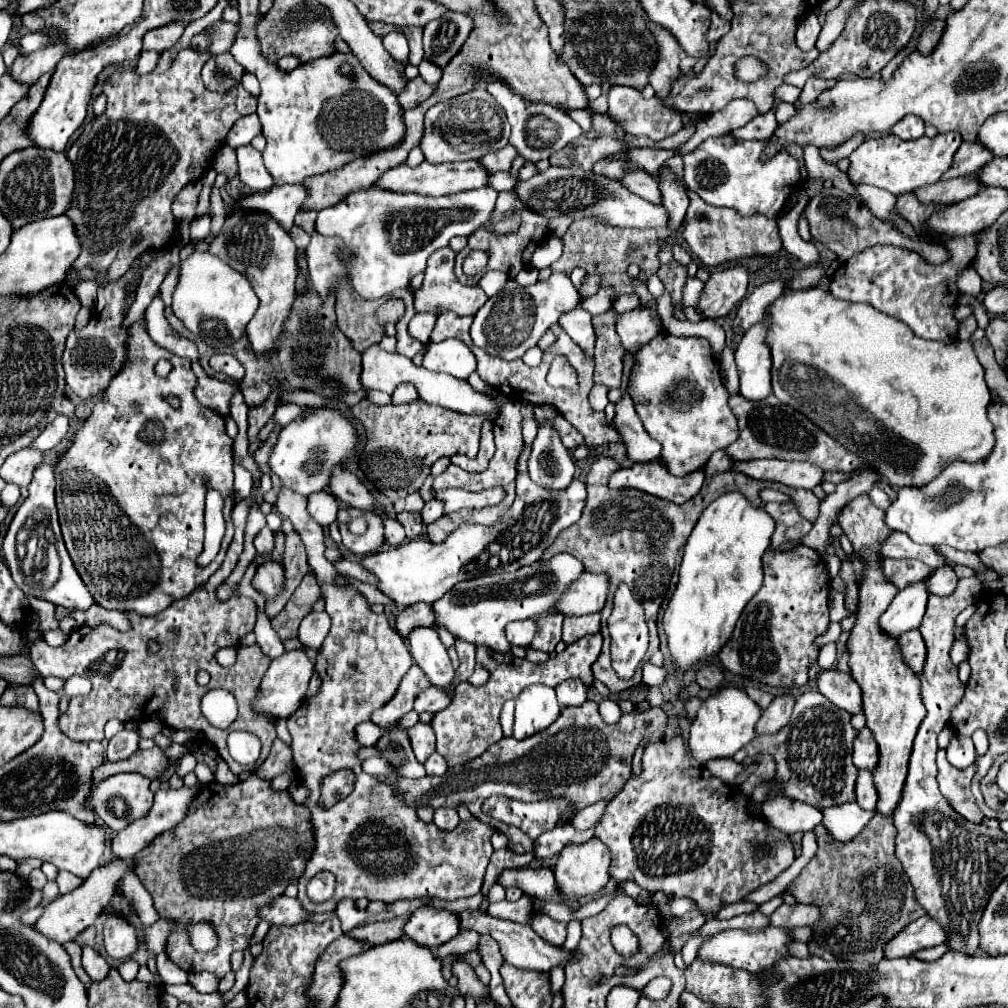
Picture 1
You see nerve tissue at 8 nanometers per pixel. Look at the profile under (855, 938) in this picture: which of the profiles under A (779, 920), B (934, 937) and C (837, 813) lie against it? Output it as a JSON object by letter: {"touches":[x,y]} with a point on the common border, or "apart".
{"A":{"touches":[814,906]},"B":{"touches":[899,932]},"C":{"touches":[847,840]}}

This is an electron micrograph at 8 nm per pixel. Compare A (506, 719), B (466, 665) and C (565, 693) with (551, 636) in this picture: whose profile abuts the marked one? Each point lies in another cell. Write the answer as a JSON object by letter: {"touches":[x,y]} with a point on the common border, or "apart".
{"A":"apart","B":"apart","C":"apart"}

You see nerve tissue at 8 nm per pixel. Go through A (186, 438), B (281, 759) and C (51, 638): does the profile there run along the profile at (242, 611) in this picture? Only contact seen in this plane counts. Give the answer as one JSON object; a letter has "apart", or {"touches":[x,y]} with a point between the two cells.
{"A":{"touches":[201,584]},"B":{"touches":[268,753]},"C":{"touches":[55,646]}}

